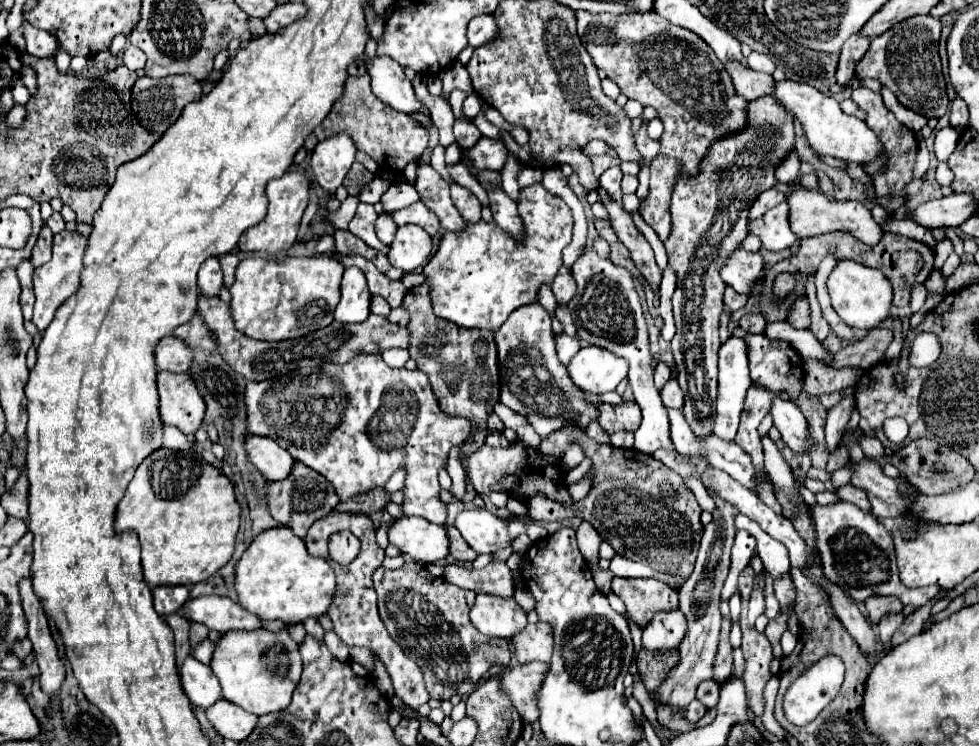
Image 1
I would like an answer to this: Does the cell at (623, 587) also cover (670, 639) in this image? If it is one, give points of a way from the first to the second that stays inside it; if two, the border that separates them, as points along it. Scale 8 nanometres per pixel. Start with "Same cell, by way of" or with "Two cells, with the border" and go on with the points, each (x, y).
Two cells, with the border (642, 629), (649, 624), (655, 614), (670, 612), (678, 607)

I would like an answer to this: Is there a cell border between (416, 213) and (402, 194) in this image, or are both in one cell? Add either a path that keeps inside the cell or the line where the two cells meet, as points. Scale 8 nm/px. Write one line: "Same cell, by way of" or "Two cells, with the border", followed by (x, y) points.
Two cells, with the border (387, 213), (390, 211), (401, 210), (401, 208), (408, 208), (409, 206), (411, 206), (411, 204), (420, 201)

